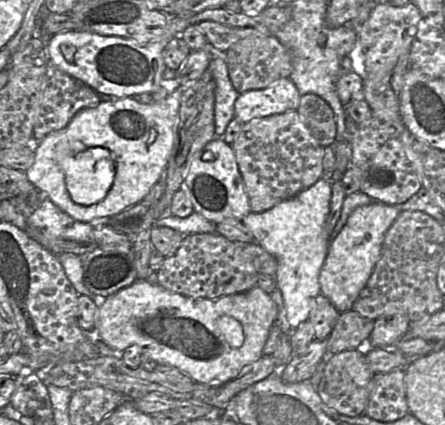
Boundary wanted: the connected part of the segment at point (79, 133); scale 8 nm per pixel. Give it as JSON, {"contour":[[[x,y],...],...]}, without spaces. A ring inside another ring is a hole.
{"contour":[[[179,87],[165,99],[152,104],[141,104],[124,97],[80,111],[67,127],[50,133],[39,143],[34,163],[26,171],[28,180],[58,208],[80,222],[110,218],[139,204],[167,168],[174,146],[181,96],[182,87]]]}

